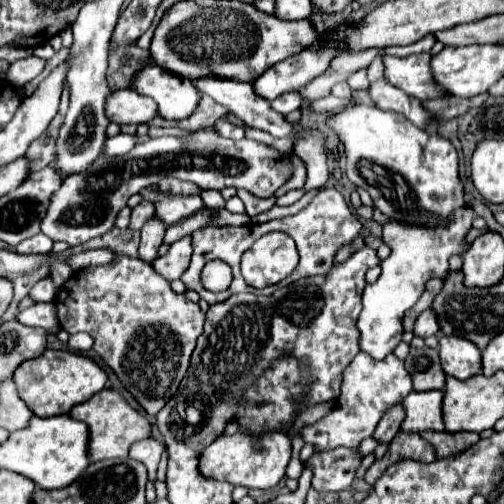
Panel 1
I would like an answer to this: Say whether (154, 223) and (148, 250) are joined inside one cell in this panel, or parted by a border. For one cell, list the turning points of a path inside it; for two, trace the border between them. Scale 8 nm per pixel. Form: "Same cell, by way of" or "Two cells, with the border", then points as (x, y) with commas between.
Same cell, by way of (152, 237)

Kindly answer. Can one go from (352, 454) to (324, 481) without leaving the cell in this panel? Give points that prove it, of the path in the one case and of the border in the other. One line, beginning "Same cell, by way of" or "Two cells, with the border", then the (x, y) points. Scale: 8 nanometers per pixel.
Same cell, by way of (342, 464)

